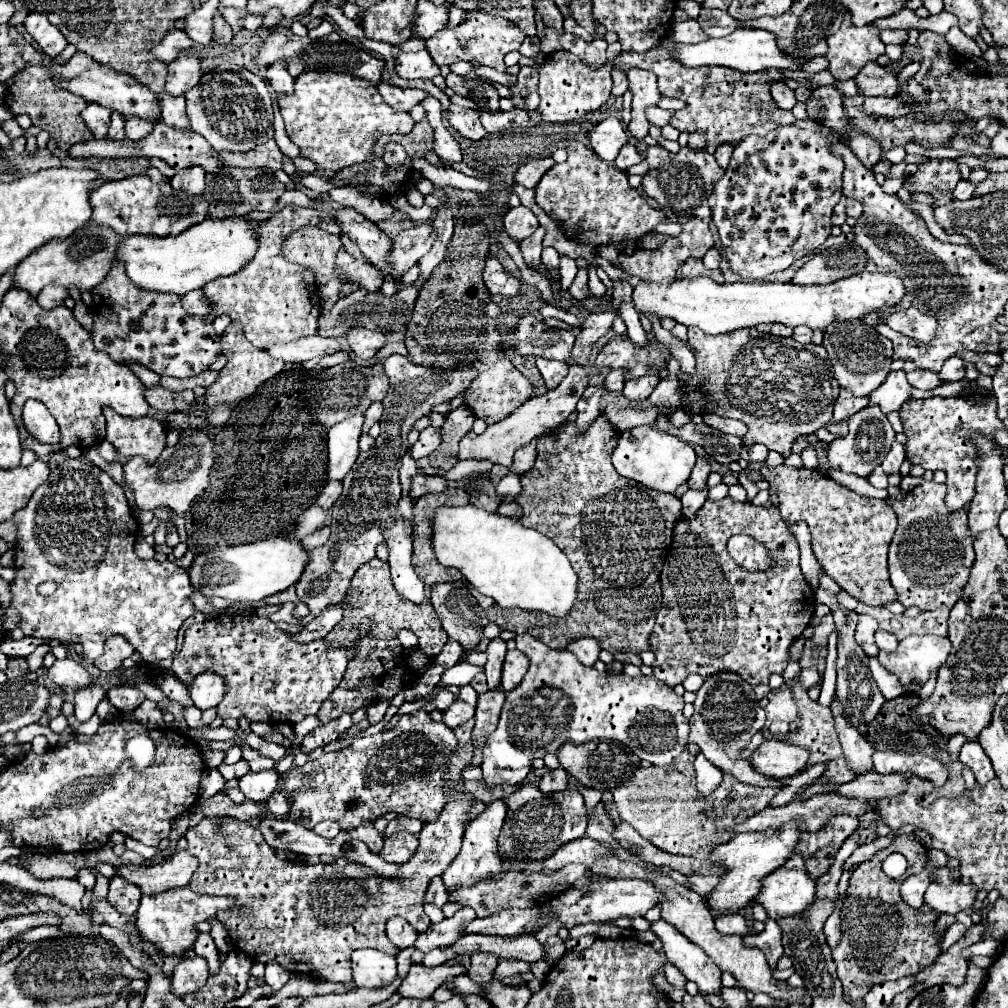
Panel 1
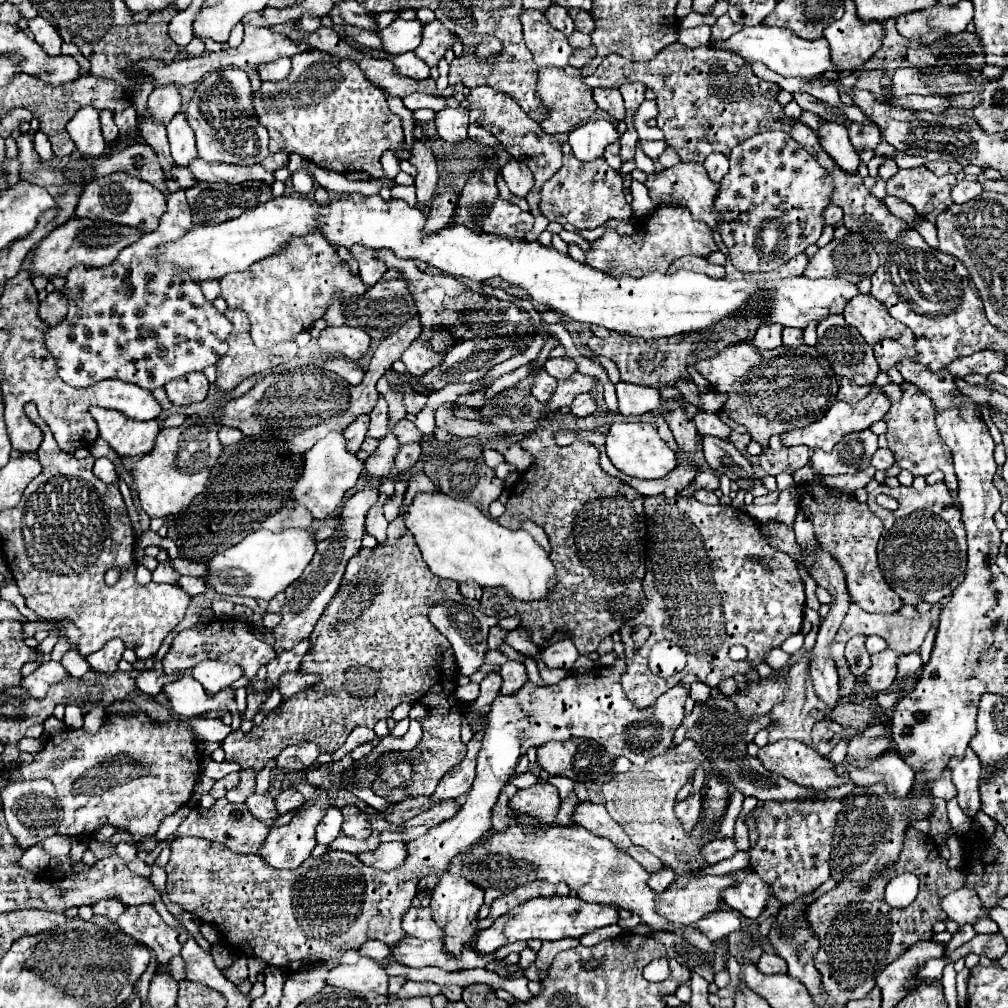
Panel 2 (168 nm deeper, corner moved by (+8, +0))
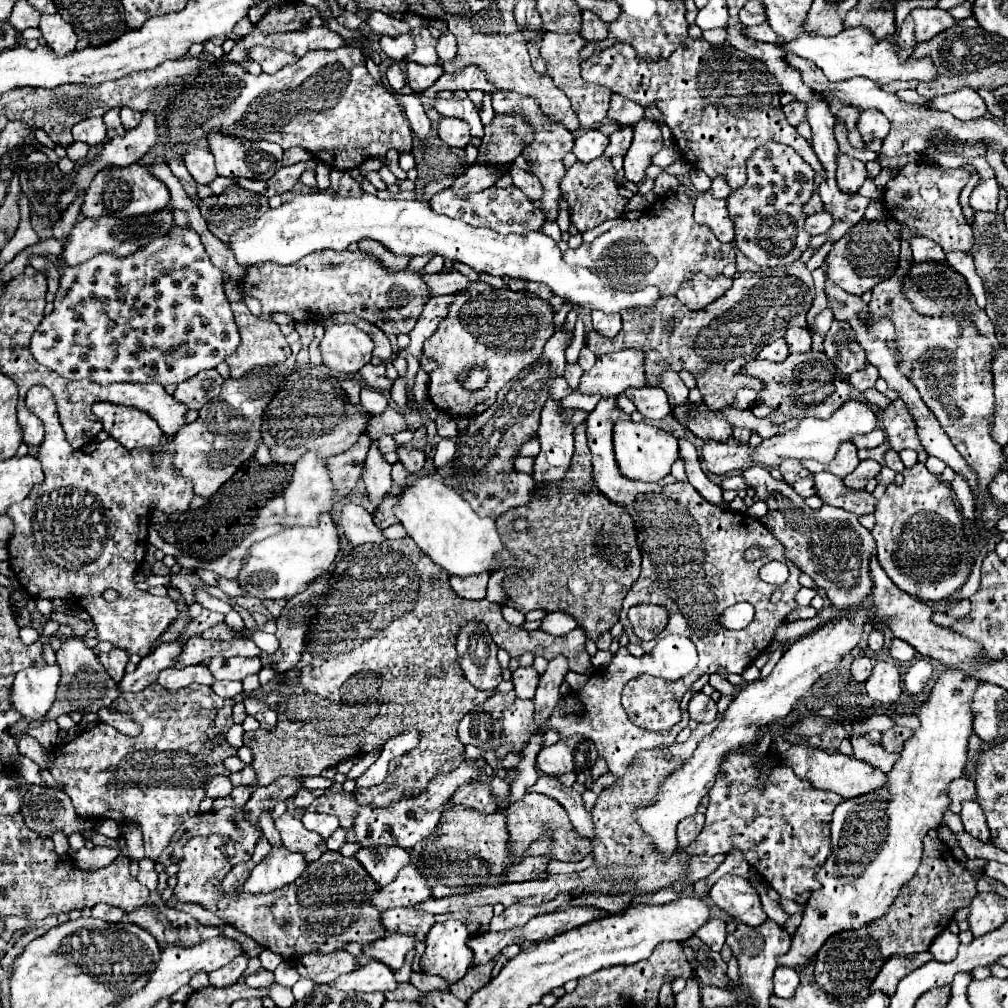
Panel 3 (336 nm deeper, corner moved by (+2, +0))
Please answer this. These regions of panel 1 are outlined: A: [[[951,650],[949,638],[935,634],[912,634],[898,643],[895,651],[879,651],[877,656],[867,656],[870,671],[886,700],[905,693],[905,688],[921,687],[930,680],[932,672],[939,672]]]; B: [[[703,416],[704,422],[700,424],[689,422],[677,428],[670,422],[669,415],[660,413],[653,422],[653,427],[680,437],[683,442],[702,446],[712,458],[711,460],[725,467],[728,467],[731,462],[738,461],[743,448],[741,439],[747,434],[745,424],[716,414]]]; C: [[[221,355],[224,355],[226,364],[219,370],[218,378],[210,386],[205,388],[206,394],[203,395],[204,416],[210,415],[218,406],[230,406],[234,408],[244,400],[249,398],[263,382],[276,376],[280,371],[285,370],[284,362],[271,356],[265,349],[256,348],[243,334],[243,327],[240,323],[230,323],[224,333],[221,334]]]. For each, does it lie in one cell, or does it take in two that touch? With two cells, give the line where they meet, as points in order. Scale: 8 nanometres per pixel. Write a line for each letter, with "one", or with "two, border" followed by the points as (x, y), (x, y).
A: two, border (877, 656), (878, 662), (904, 688)
B: two, border (703, 422), (722, 431), (740, 439)
C: one

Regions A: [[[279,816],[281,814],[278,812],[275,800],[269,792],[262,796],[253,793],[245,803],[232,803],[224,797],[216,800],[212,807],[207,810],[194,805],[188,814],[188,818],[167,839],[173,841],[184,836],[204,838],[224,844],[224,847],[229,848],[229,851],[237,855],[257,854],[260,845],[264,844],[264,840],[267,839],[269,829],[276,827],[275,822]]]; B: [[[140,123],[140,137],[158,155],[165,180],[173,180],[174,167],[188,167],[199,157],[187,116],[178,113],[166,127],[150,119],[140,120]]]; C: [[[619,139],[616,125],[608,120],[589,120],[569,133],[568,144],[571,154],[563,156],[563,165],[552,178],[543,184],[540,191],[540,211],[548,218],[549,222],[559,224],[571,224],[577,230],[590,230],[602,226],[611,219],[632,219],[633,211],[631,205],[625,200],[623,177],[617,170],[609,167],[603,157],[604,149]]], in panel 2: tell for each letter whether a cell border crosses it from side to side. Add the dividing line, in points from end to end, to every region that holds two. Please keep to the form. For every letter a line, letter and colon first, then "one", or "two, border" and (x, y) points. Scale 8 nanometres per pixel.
A: two, border (245, 803), (244, 805), (247, 809), (268, 829)
B: two, border (165, 127), (170, 155), (176, 166)
C: two, border (571, 154), (581, 161), (602, 157)

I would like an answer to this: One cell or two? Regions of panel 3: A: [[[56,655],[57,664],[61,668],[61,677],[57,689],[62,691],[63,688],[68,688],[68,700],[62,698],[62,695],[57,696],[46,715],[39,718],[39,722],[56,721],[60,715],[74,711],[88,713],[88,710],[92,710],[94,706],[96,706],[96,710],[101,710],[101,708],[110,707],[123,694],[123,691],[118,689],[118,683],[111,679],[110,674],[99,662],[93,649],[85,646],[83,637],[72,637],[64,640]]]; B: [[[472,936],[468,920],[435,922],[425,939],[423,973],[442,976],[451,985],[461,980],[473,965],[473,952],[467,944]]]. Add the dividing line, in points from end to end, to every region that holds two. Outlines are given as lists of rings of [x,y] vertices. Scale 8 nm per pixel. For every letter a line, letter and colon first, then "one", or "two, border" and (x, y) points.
A: one
B: one

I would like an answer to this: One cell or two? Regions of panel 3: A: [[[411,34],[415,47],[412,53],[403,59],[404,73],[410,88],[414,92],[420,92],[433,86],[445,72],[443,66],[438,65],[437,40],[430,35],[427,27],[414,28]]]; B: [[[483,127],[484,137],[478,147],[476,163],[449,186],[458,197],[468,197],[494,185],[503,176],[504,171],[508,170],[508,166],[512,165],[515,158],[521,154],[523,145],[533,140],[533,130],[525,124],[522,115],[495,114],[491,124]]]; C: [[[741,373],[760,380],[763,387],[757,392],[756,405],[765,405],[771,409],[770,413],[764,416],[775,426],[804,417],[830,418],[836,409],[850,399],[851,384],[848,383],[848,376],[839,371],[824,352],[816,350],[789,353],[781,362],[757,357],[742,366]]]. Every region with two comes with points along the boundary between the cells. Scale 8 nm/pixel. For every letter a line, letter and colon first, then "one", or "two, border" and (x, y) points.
A: two, border (404, 63), (408, 61), (423, 64), (437, 63)
B: two, border (476, 163), (484, 163), (504, 170)
C: one

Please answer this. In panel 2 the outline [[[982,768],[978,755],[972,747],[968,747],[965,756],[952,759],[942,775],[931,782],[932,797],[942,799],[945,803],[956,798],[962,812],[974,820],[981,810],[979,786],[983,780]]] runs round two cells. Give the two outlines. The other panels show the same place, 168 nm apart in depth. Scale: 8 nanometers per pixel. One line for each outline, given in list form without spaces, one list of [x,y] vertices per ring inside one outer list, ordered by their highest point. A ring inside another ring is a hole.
[[[968,747],[961,759],[952,759],[949,763],[952,783],[957,788],[956,800],[962,812],[974,820],[981,810],[979,786],[983,780],[983,765],[972,747]]]
[[[946,767],[945,770],[942,771],[942,775],[939,776],[939,778],[931,782],[930,792],[932,797],[942,799],[945,803],[956,797],[957,788],[954,786],[954,783],[952,783],[949,767]]]

